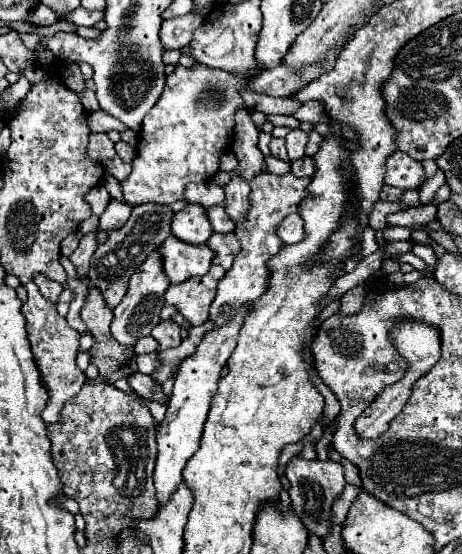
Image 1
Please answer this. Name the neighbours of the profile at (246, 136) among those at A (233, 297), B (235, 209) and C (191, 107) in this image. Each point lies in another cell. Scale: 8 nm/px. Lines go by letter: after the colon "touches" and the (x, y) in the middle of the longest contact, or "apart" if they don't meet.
A: touches (256, 173)
B: touches (241, 177)
C: touches (234, 124)

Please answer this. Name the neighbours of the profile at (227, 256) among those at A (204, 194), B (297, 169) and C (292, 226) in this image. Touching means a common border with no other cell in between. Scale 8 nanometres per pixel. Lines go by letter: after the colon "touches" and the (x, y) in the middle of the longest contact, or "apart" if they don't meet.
A: apart
B: apart
C: apart

